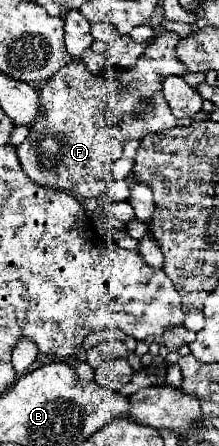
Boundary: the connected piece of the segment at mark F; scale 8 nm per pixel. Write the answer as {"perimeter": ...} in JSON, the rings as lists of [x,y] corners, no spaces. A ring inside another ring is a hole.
{"perimeter":[[[173,32],[161,34],[131,68],[94,75],[79,60],[61,68],[39,92],[43,116],[31,124],[29,136],[17,146],[25,174],[39,186],[57,188],[81,198],[99,198],[107,192],[109,178],[105,176],[111,162],[121,158],[125,142],[143,140],[151,132],[177,126],[162,88],[165,76],[185,74],[185,68],[173,60],[173,44],[177,40],[179,36]]]}

